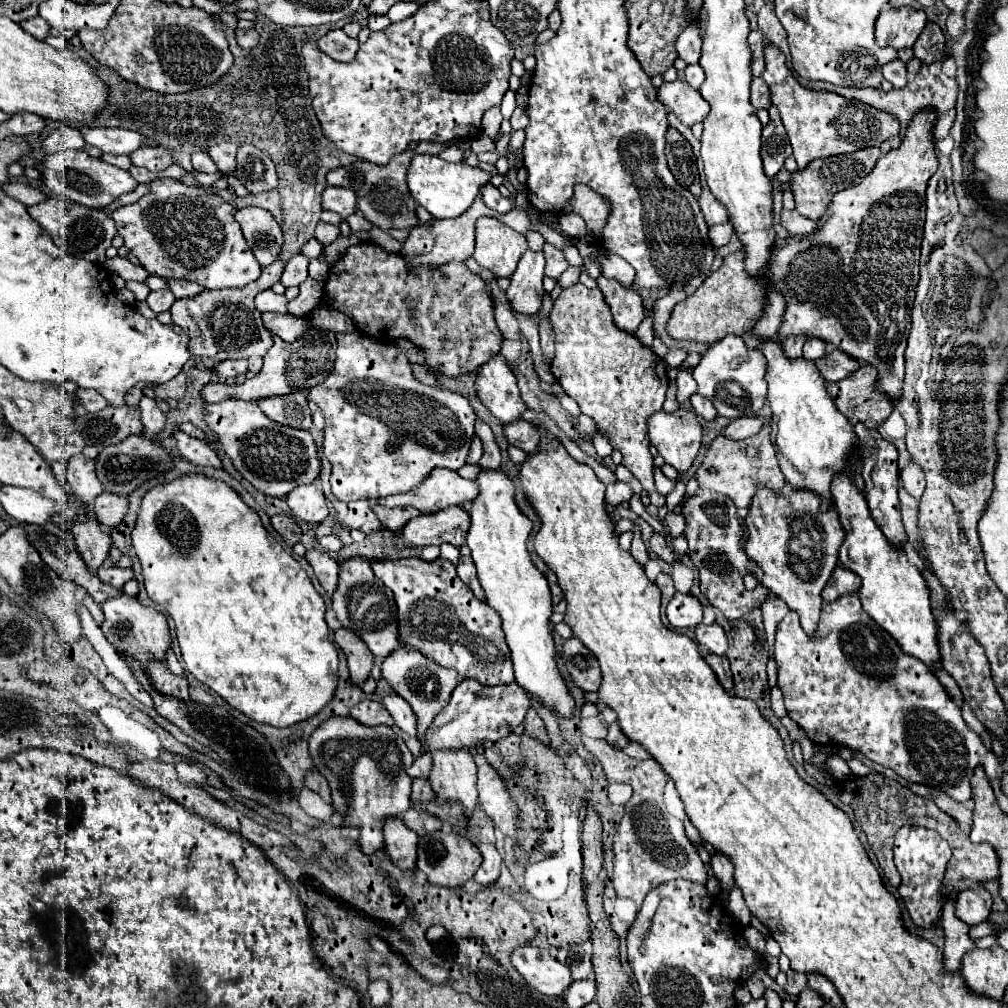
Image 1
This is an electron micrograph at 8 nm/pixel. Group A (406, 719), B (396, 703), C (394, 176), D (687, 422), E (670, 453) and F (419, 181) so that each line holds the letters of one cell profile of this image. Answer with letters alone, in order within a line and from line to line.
A B
C
D E
F

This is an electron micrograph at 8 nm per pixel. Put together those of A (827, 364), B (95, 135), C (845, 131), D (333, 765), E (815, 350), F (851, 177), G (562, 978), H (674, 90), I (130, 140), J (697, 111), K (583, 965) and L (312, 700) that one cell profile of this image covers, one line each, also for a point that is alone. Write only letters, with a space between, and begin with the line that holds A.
A
B I
C
D
E
F
G
H J
K
L

